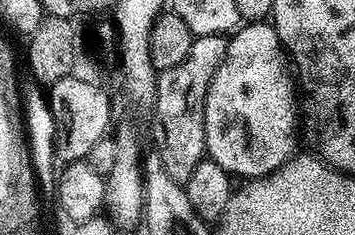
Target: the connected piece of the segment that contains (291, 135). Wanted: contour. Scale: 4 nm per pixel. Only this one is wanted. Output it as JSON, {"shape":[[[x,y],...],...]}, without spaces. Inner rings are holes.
{"shape":[[[250,22],[233,33],[222,65],[216,78],[209,81],[204,96],[209,159],[215,160],[230,177],[246,180],[242,182],[261,182],[272,177],[299,155],[300,92],[277,27],[266,23],[270,22]]]}

